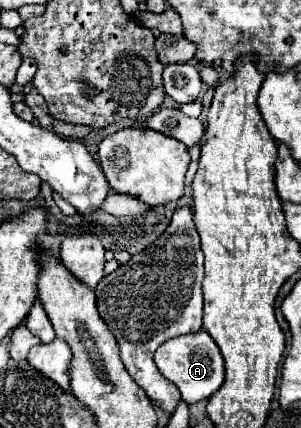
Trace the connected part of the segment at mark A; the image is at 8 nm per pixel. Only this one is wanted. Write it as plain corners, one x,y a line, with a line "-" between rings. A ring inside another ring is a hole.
205,329
165,341
155,351
155,365
169,381
177,385
177,389
181,391
181,397
187,403
197,403
201,399
211,397
223,385
223,377
225,377
223,355
217,343
213,341
213,337

